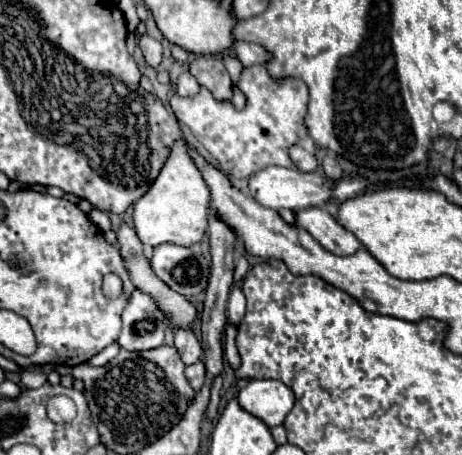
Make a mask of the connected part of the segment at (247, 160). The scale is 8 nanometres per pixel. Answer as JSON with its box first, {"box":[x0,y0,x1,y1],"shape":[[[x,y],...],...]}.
{"box":[171,65,309,179],"shape":[[[253,65],[253,67],[245,67],[243,69],[239,87],[247,95],[247,105],[245,105],[243,111],[237,111],[231,103],[217,103],[211,97],[211,93],[205,91],[205,89],[201,89],[193,97],[173,95],[171,97],[171,109],[173,109],[175,117],[179,119],[179,123],[183,123],[183,125],[187,125],[191,129],[195,139],[219,161],[219,169],[229,177],[237,177],[237,179],[251,177],[255,173],[255,169],[265,169],[269,165],[295,167],[291,157],[289,157],[289,147],[293,147],[297,141],[301,141],[301,139],[305,139],[309,135],[307,125],[305,125],[307,103],[309,103],[307,85],[301,79],[293,79],[293,77],[275,79],[275,77],[269,75],[267,67]]]}

